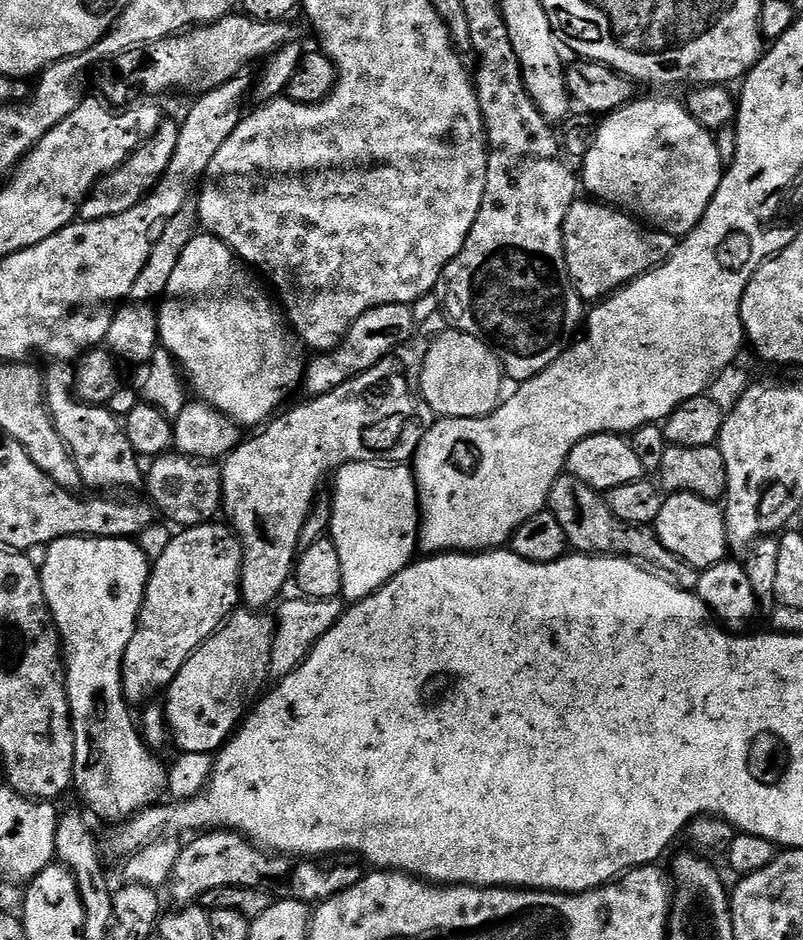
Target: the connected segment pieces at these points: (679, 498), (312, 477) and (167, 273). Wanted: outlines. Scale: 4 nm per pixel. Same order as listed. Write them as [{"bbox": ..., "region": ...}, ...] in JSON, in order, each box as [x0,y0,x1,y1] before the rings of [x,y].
[{"bbox":[656,492,729,570],"region":[[[674,492],[665,495],[664,505],[658,514],[656,536],[670,550],[678,554],[682,562],[701,570],[722,562],[729,555],[728,531],[724,521],[724,509],[717,501],[703,500],[689,492]]]},{"bbox":[220,346,434,610],"region":[[[412,346],[396,348],[386,358],[382,358],[382,362],[378,362],[370,370],[366,370],[362,375],[354,377],[353,380],[348,380],[342,386],[338,386],[321,396],[313,396],[305,399],[305,404],[300,404],[297,408],[290,409],[289,412],[281,411],[263,429],[265,432],[261,436],[252,436],[249,440],[247,437],[243,442],[237,444],[227,456],[223,457],[220,470],[222,474],[222,494],[224,495],[222,512],[225,517],[228,515],[226,517],[227,523],[230,525],[232,531],[235,532],[237,539],[240,540],[240,546],[244,551],[244,560],[240,563],[240,594],[243,603],[247,607],[253,610],[268,610],[268,607],[272,603],[275,605],[281,599],[280,591],[287,584],[290,584],[290,577],[293,575],[296,557],[299,553],[298,534],[302,534],[302,526],[306,526],[306,518],[310,514],[313,504],[316,502],[316,497],[321,495],[323,488],[320,487],[323,486],[328,472],[330,476],[330,474],[343,468],[344,465],[354,464],[358,460],[364,460],[368,464],[402,464],[411,461],[415,457],[422,438],[429,432],[434,423],[432,407],[428,405],[424,400],[424,395],[420,393],[421,363],[421,357],[418,355],[418,352],[416,356],[416,352],[412,349]]]},{"bbox":[107,200,199,366],"region":[[[194,200],[188,201],[182,210],[174,214],[170,220],[165,221],[165,225],[161,228],[156,241],[153,243],[151,258],[147,260],[145,269],[131,288],[130,302],[117,309],[108,331],[107,347],[121,361],[126,360],[132,364],[141,364],[141,366],[147,365],[160,346],[159,313],[154,306],[152,308],[146,303],[155,299],[157,301],[163,297],[182,252],[186,250],[186,246],[190,244],[193,238],[199,235],[199,232],[199,203]]]}]

